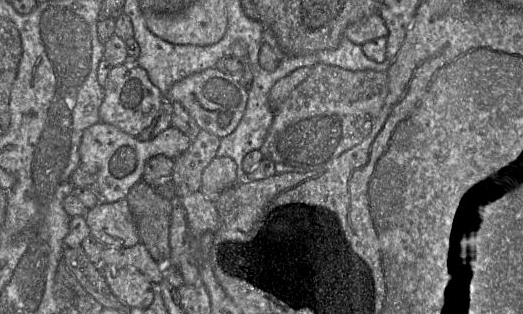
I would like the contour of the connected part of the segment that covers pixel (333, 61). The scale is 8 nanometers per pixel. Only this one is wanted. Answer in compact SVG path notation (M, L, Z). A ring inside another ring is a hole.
M342 38L337 48L312 53L318 63L334 65L350 71L372 70L386 72L390 66L388 61L376 62L369 59L361 45Z

